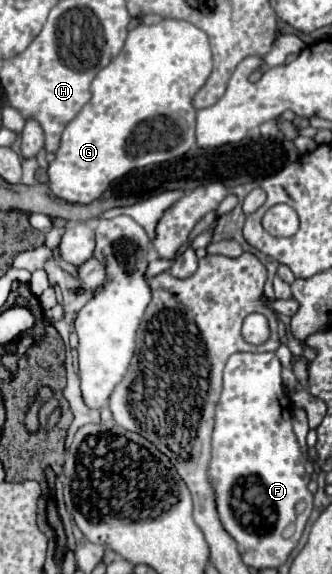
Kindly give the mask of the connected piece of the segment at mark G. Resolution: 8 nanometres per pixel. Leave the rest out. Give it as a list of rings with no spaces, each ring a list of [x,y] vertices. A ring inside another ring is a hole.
[[[165,18],[159,24],[139,24],[129,30],[123,50],[95,76],[91,82],[91,102],[65,126],[55,160],[49,164],[49,188],[55,196],[75,202],[91,204],[103,190],[123,174],[135,168],[167,162],[187,154],[195,142],[193,96],[203,88],[211,74],[211,46],[207,34],[187,20]]]

